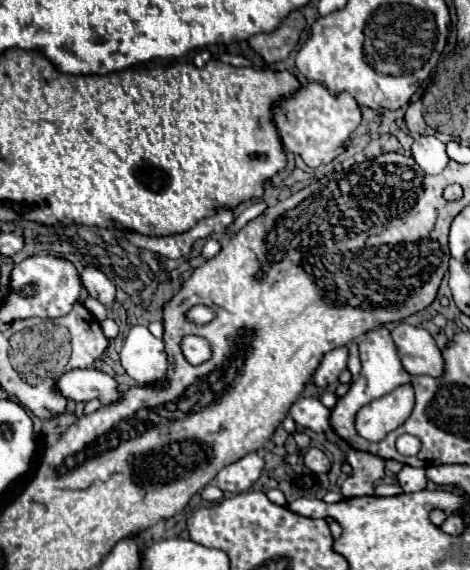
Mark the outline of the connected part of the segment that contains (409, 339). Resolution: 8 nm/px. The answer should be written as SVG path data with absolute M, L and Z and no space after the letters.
M399 324L393 328L393 340L409 374L427 374L433 378L445 376L443 350L425 328Z

